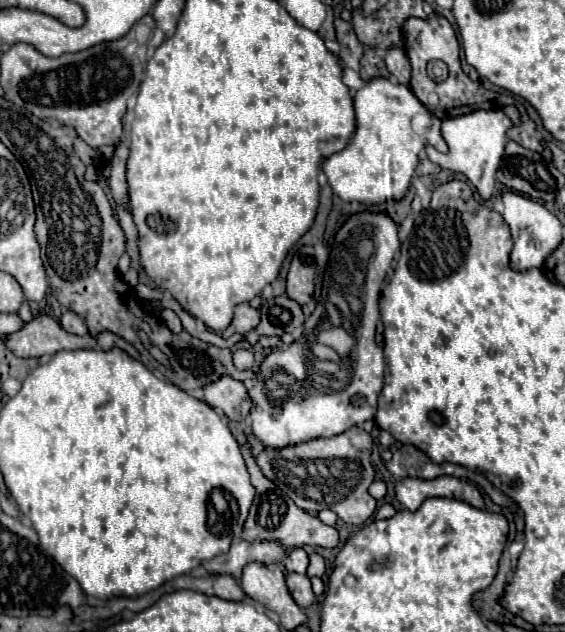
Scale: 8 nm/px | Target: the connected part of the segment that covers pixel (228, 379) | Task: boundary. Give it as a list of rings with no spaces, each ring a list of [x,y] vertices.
[[[220,376],[220,380],[204,386],[204,400],[216,408],[222,410],[230,420],[242,422],[248,418],[252,402],[248,396],[248,390],[242,382],[234,380],[232,376]]]

